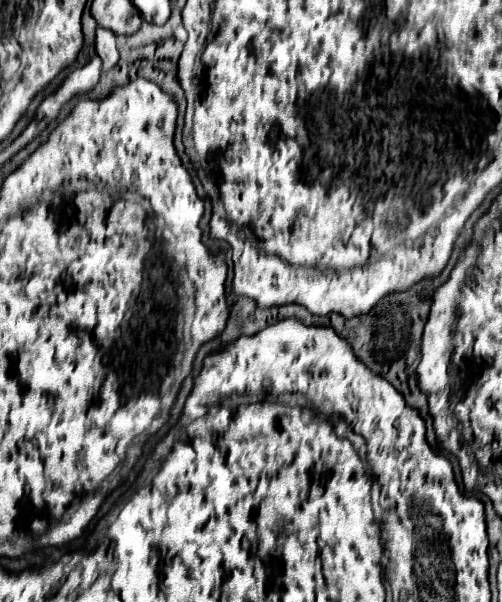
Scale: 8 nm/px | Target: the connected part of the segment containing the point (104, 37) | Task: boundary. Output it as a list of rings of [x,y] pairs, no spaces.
[[[108,28],[96,30],[96,52],[102,58],[102,70],[104,72],[118,64],[120,52],[116,48],[116,34],[112,30],[108,30]]]

